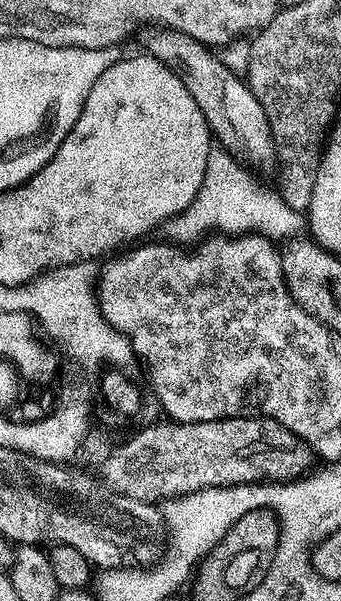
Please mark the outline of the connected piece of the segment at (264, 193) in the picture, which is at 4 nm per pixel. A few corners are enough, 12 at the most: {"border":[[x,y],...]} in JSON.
{"border":[[214,150],[198,194],[163,225],[188,246],[215,228],[280,242],[306,220]]}

